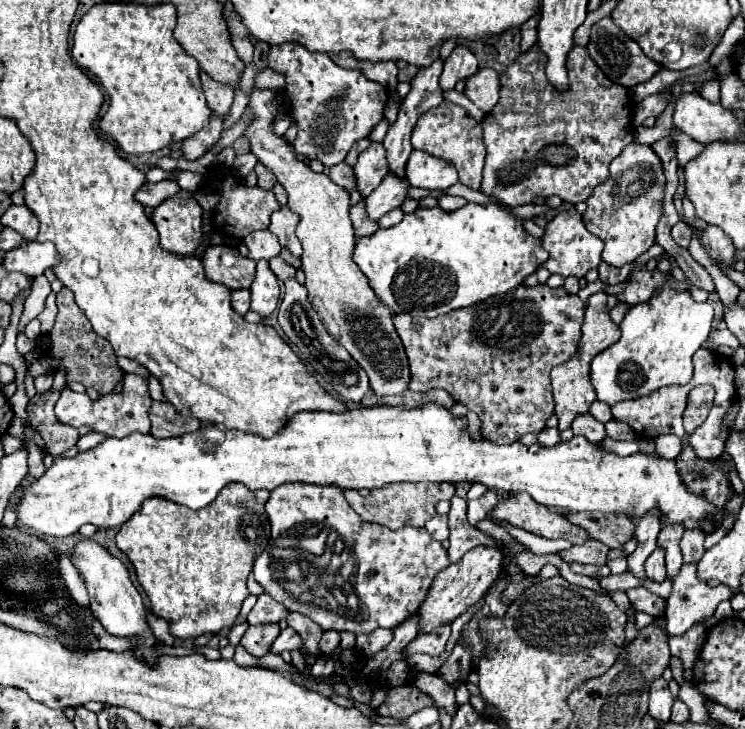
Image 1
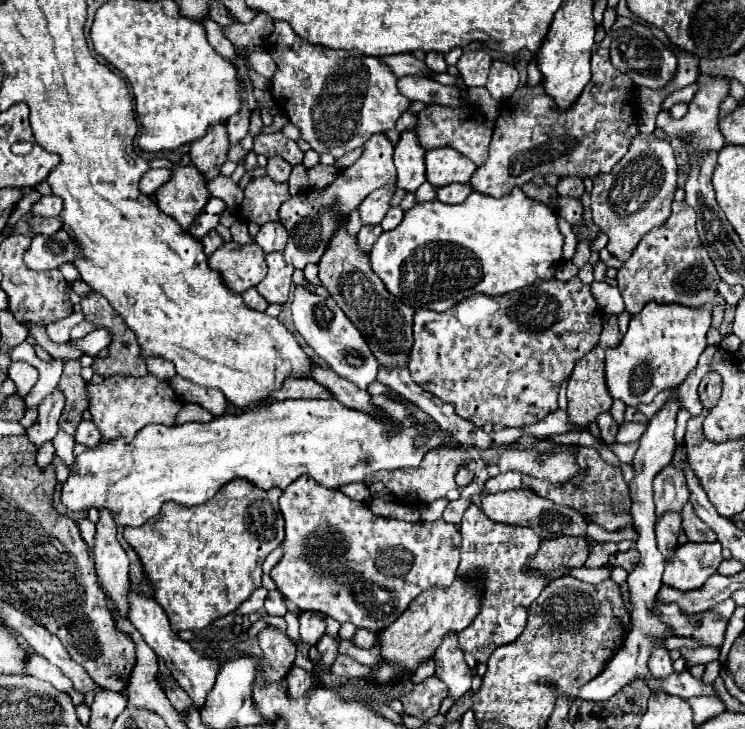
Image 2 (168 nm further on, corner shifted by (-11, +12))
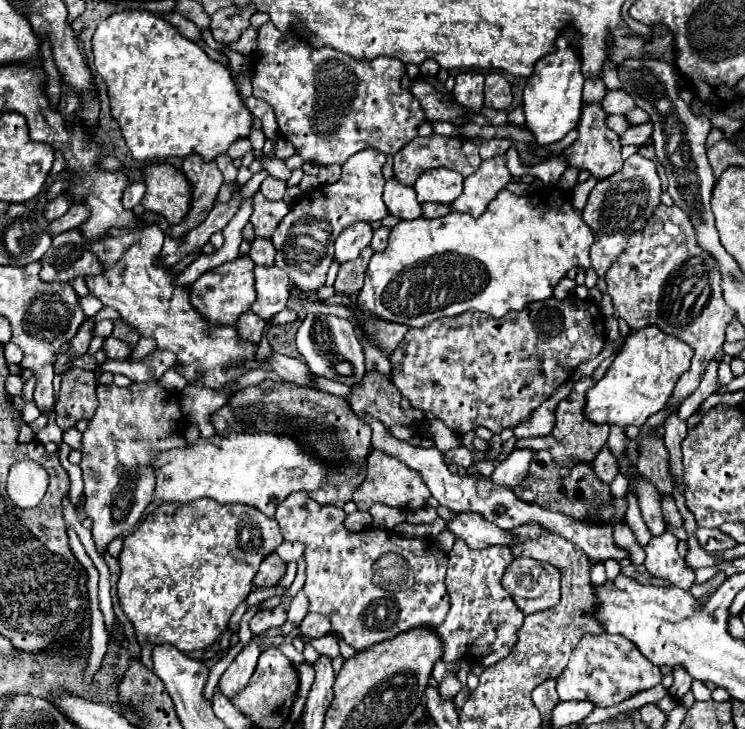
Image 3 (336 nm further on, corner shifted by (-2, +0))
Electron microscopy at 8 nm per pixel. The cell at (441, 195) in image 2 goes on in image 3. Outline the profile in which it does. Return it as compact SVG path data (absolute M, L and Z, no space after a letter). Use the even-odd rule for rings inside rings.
M425 202L423 204L423 216L425 218L439 218L439 216L447 216L451 212L449 204L439 204L439 202Z

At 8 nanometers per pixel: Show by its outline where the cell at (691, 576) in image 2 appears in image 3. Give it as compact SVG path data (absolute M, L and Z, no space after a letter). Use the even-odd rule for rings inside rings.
M669 530L663 536L651 538L645 546L645 568L653 578L661 578L669 586L689 592L695 584L695 570L677 554L673 544L677 544L677 538Z

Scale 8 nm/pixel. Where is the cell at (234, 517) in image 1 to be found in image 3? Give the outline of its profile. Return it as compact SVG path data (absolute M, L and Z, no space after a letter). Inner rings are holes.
M211 498L197 500L191 508L179 508L179 504L163 504L155 512L147 514L139 528L129 534L119 554L121 576L117 582L117 596L123 612L135 626L135 634L141 647L141 662L153 669L152 648L157 644L173 644L181 652L203 650L211 646L223 630L237 606L253 590L253 578L259 564L277 550L283 542L275 518L263 516L257 508L247 504L215 504Z

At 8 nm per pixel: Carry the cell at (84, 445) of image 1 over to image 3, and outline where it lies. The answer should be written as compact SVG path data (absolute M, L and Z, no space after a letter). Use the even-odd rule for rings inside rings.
M69 428L65 434L63 434L63 442L67 446L71 446L73 450L81 450L81 432L77 428Z

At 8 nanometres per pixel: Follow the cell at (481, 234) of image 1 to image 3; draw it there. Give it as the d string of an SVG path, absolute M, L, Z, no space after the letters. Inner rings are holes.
M546 186L541 196L515 196L501 190L487 206L485 214L471 218L469 214L451 212L443 218L401 220L389 234L389 244L383 252L375 252L365 272L365 284L359 290L359 304L365 314L375 314L383 320L423 328L437 318L457 316L467 310L479 310L493 318L505 316L509 310L519 310L535 300L553 296L553 288L573 266L589 268L589 246L593 232L573 210L567 194L559 188Z

